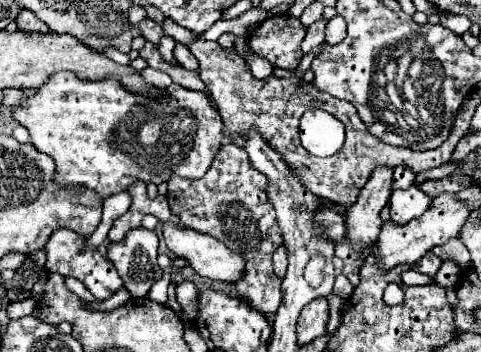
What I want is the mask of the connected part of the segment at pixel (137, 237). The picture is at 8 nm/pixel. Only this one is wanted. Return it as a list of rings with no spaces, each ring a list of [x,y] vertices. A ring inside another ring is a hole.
[[[135,228],[123,242],[109,244],[107,258],[113,262],[113,266],[119,270],[119,276],[129,284],[131,294],[137,298],[147,296],[153,282],[161,278],[157,244],[157,234],[145,228]],[[135,278],[139,278],[139,282]]]

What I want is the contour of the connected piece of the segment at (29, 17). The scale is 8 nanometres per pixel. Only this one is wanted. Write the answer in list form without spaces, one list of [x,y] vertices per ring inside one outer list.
[[[21,10],[15,22],[17,22],[19,30],[23,30],[23,32],[27,32],[27,34],[47,32],[47,30],[49,30],[49,26],[47,26],[43,20],[39,20],[31,10]]]

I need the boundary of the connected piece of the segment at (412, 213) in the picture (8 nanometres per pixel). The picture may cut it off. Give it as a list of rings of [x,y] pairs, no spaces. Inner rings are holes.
[[[413,184],[403,192],[393,192],[389,198],[389,206],[391,220],[397,224],[407,224],[409,220],[421,216],[431,206],[431,198]]]

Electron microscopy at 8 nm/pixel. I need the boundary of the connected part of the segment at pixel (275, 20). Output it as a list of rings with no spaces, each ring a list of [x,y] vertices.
[[[279,14],[261,22],[249,34],[249,46],[255,54],[267,58],[277,68],[297,68],[303,58],[301,40],[305,38],[303,24],[289,16]]]

